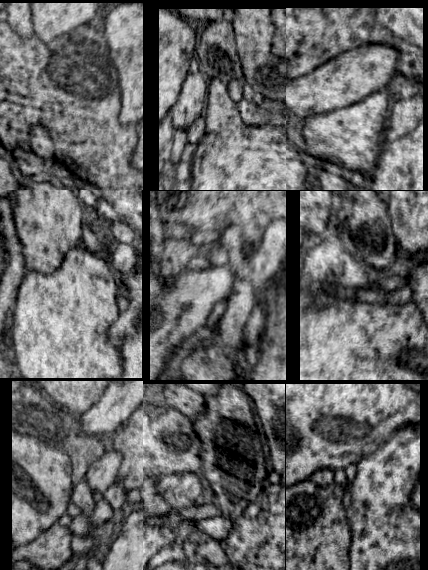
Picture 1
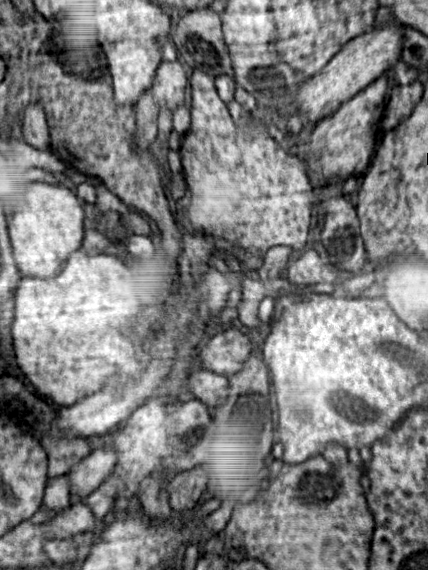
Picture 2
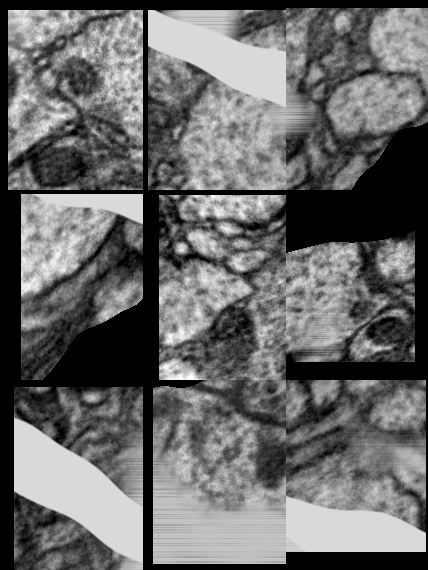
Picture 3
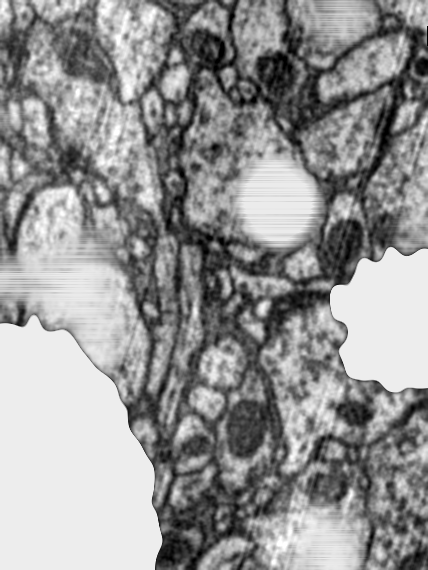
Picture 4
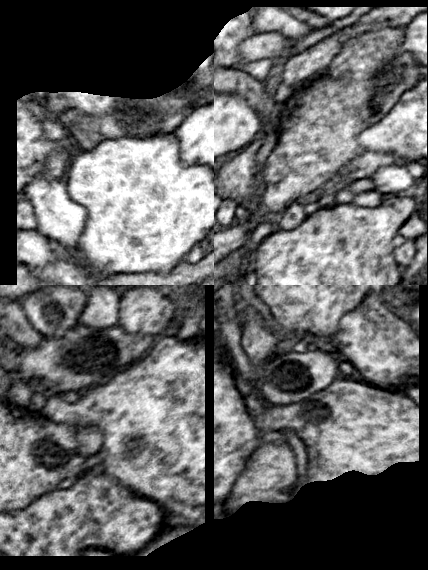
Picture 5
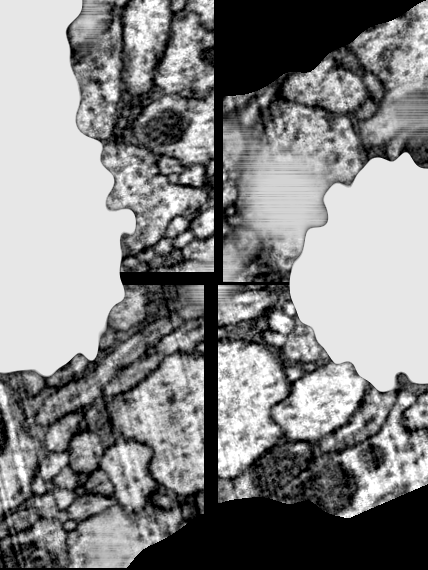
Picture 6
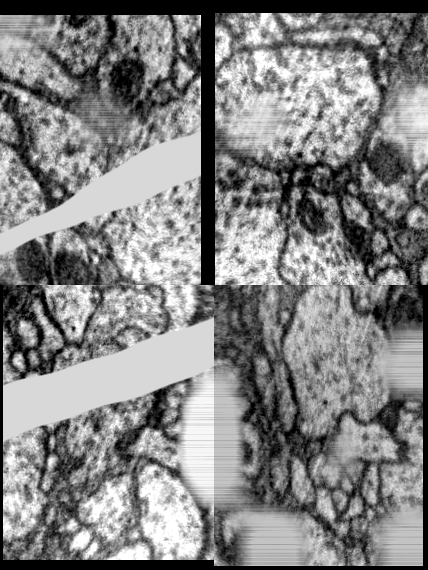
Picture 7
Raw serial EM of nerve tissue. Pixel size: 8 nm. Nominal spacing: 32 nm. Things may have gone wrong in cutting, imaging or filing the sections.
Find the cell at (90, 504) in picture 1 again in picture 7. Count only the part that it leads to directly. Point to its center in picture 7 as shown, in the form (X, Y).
(369, 485)

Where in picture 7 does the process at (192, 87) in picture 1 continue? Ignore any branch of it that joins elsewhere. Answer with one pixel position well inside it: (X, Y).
(27, 331)

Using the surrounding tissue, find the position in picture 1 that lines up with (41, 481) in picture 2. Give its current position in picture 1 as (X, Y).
(67, 482)

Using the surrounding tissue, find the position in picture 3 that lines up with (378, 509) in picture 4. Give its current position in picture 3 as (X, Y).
(74, 20)

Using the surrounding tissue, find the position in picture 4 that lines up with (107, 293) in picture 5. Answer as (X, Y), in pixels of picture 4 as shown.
(196, 393)

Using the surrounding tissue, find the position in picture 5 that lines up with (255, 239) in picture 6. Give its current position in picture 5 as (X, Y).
(101, 430)

